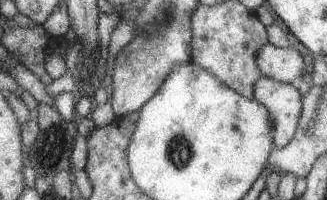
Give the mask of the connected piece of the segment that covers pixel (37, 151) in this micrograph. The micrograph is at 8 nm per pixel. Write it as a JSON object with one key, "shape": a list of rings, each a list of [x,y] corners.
{"shape":[[[37,103],[37,137],[33,140],[33,143],[29,146],[28,158],[30,159],[30,165],[35,171],[35,176],[45,177],[48,182],[52,182],[53,177],[59,173],[59,171],[66,171],[70,165],[70,155],[73,151],[73,137],[75,137],[75,125],[73,120],[65,120],[57,111],[53,105],[47,105],[45,103]]]}

